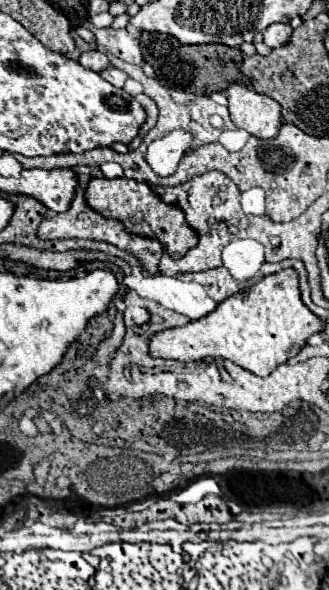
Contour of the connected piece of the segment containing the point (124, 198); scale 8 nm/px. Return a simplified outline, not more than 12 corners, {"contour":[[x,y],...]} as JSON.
{"contour":[[93,178],[87,204],[173,258],[199,236],[147,182]]}

